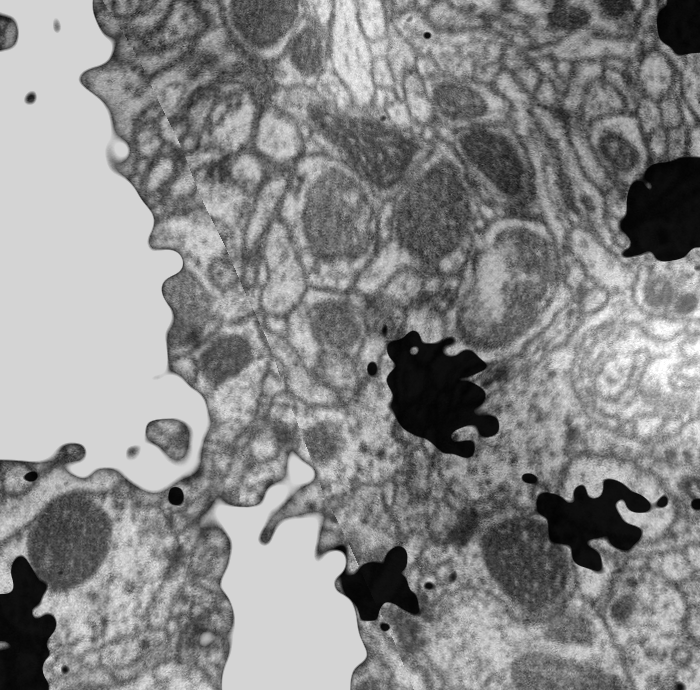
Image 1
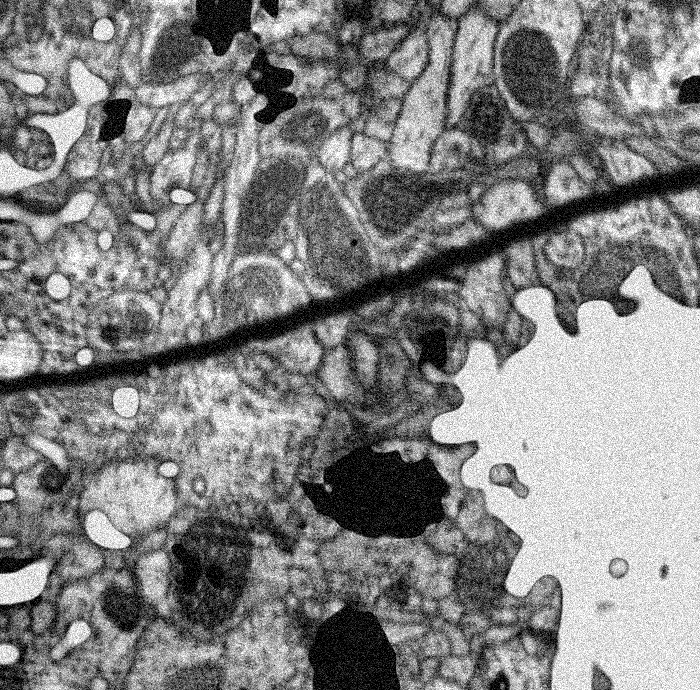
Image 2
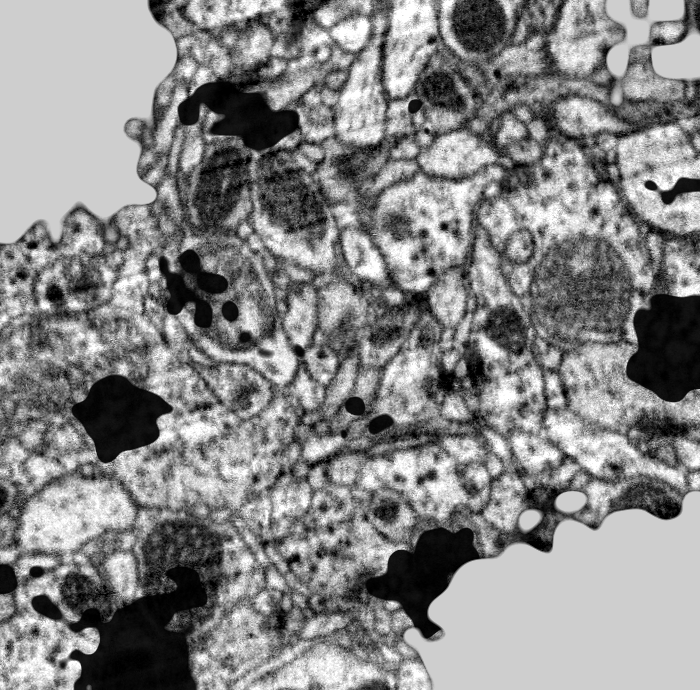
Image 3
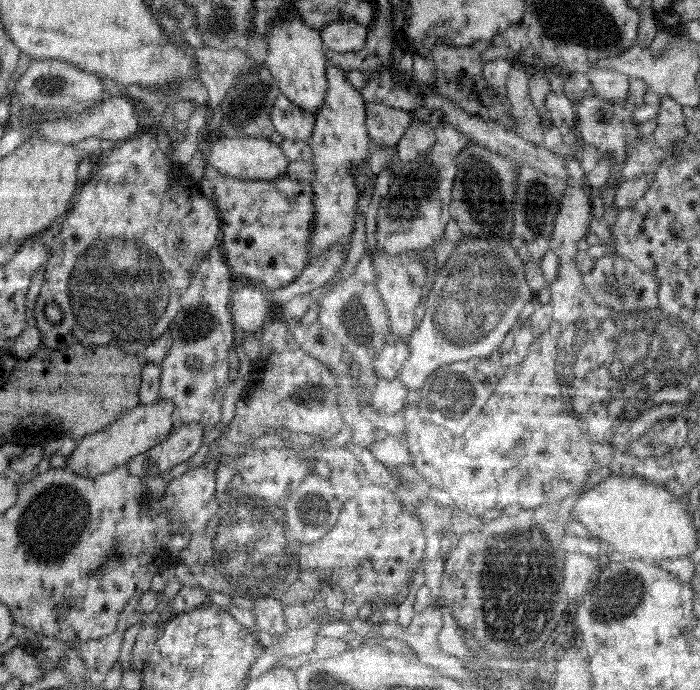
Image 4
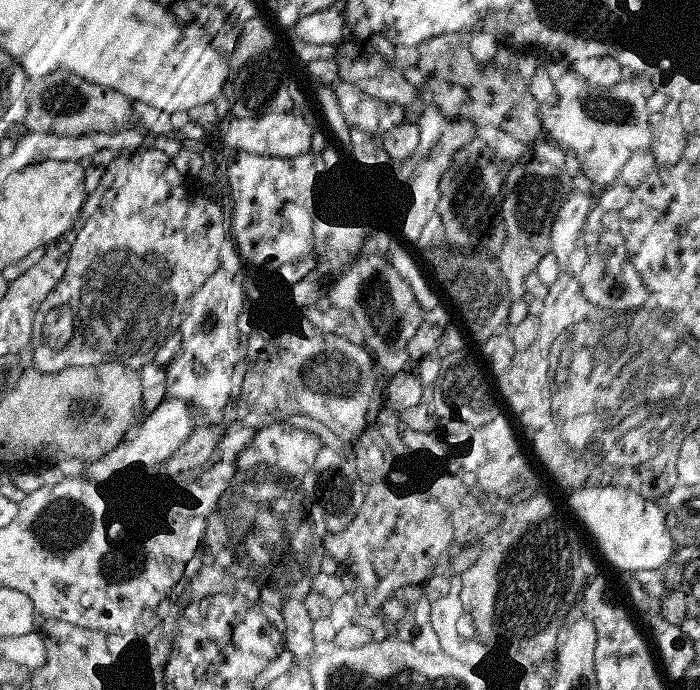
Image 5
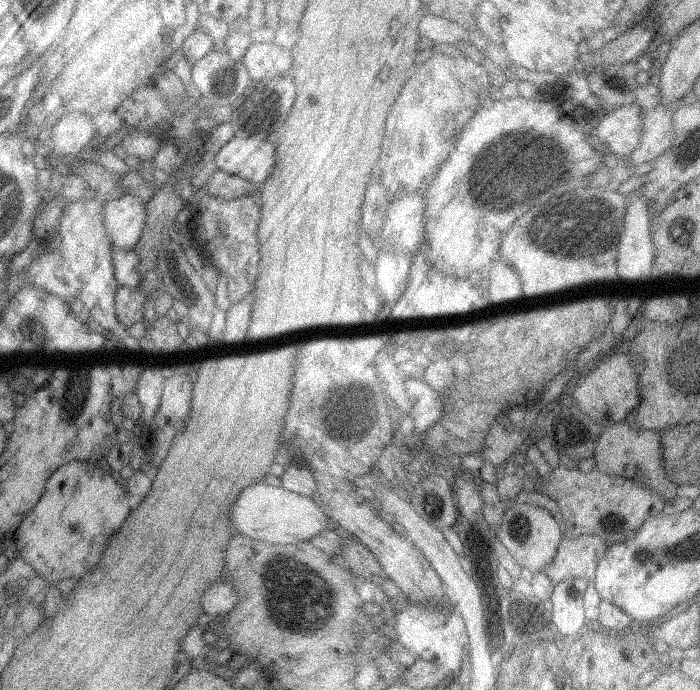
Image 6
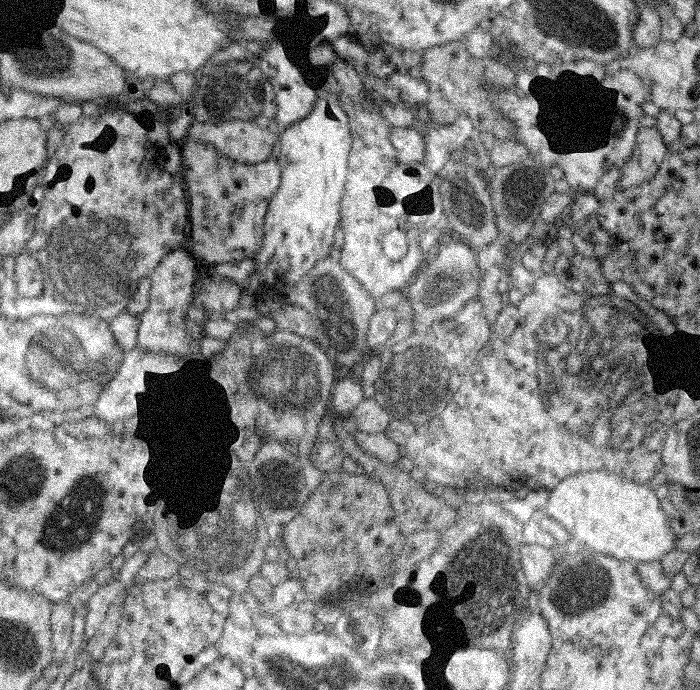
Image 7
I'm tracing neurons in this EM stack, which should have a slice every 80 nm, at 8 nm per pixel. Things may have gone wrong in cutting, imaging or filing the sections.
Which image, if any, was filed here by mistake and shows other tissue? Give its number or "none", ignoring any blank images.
6

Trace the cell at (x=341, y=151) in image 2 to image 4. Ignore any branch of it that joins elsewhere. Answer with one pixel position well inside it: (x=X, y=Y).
(x=419, y=140)

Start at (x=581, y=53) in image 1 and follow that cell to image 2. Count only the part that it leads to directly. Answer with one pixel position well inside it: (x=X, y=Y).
(x=158, y=95)

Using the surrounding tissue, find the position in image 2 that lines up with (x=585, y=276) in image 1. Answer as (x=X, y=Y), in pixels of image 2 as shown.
(x=200, y=309)

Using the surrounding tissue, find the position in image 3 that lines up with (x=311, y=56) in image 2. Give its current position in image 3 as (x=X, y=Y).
(x=255, y=36)

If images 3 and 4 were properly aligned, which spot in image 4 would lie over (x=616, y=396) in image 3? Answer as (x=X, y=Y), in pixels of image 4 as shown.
(x=83, y=396)

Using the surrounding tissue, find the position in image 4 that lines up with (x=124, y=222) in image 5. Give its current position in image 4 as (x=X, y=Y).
(x=112, y=215)

